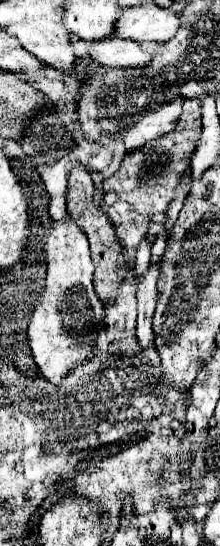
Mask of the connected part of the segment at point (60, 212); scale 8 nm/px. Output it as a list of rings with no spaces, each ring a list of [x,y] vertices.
[[[51,195],[51,207],[49,207],[49,213],[51,213],[51,217],[58,219],[70,219],[67,208],[66,208],[66,195],[60,197]]]

